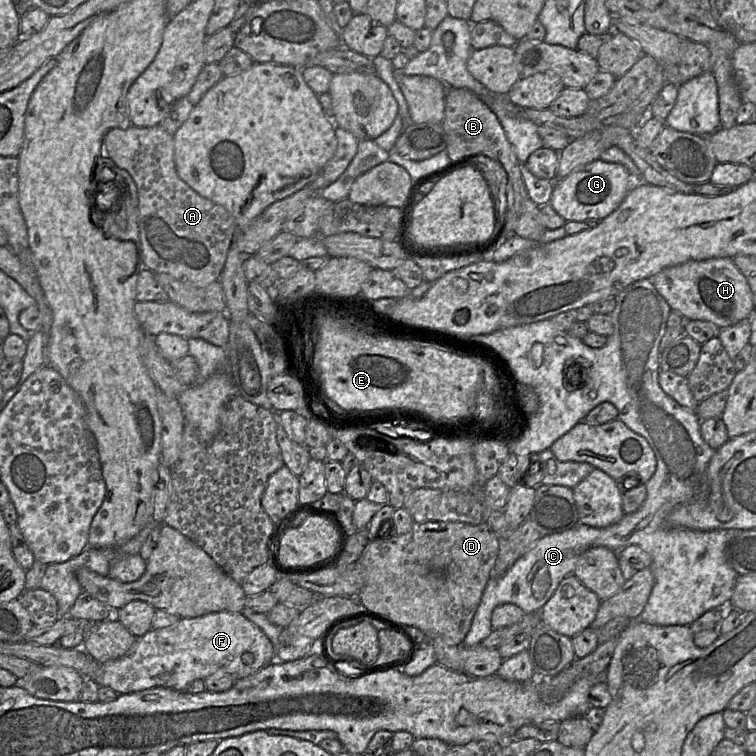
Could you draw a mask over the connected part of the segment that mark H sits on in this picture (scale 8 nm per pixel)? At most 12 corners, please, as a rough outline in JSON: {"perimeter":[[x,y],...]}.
{"perimeter":[[732,258],[690,260],[649,279],[685,320],[721,329],[750,318]]}

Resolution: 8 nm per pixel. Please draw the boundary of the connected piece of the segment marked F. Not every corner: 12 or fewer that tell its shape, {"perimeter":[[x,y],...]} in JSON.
{"perimeter":[[241,612],[181,618],[100,665],[119,695],[185,691],[276,660]]}

